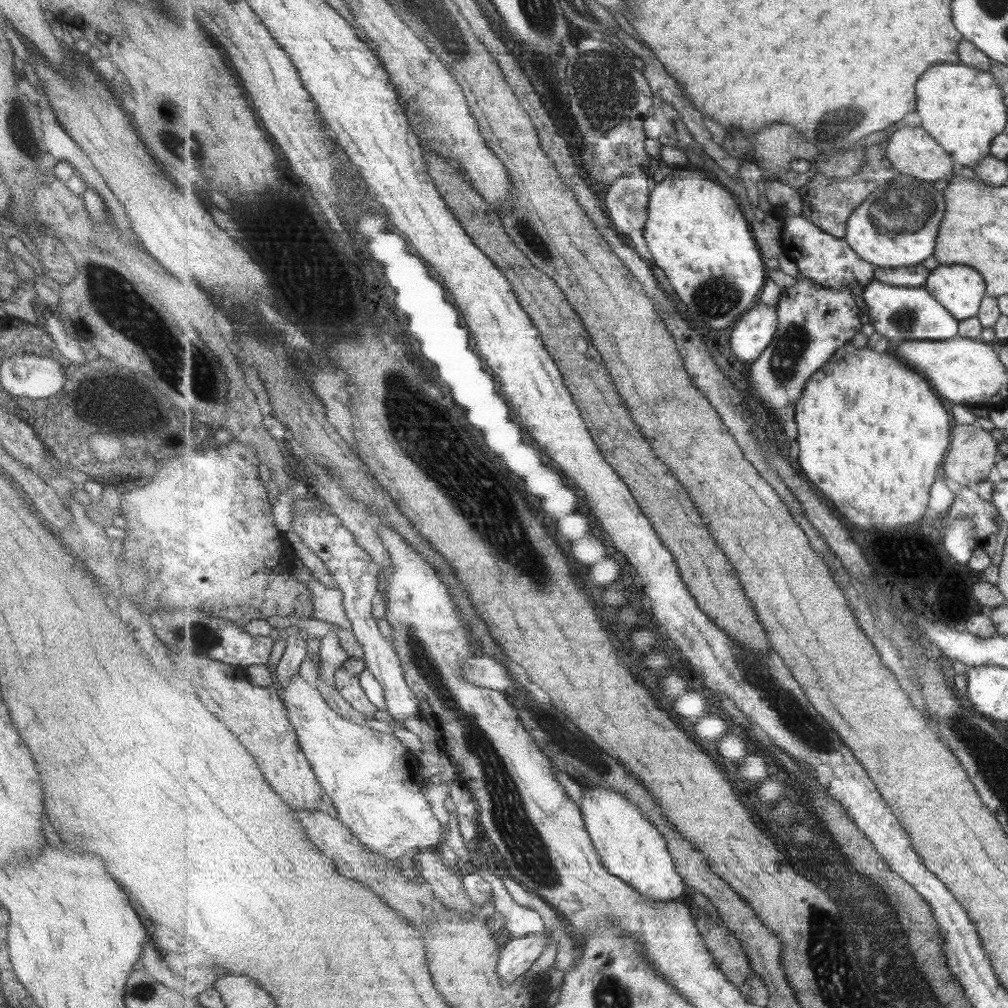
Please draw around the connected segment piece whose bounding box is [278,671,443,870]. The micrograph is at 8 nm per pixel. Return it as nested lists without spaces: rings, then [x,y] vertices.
[[[299,671],[292,676],[288,685],[278,687],[281,691],[283,703],[289,712],[291,725],[294,726],[295,731],[298,733],[303,752],[311,762],[312,768],[315,770],[315,775],[317,775],[319,782],[323,785],[331,803],[338,811],[338,818],[352,830],[351,832],[357,836],[357,840],[361,840],[365,846],[369,846],[369,848],[373,849],[378,855],[385,857],[388,860],[390,867],[393,867],[394,870],[400,869],[398,862],[401,856],[405,856],[405,854],[415,854],[419,850],[435,849],[441,844],[441,838],[443,838],[443,824],[437,820],[435,814],[433,814],[433,810],[431,810],[429,800],[427,800],[425,794],[423,794],[426,780],[423,779],[420,759],[417,755],[414,756],[409,748],[403,745],[403,742],[401,742],[399,738],[395,738],[393,734],[385,734],[385,732],[372,730],[369,726],[359,726],[359,724],[355,725],[353,722],[345,720],[343,716],[340,716],[334,709],[331,709],[331,706],[326,702],[326,699],[322,696],[320,690],[315,685],[309,684],[309,682],[301,676],[301,672]]]

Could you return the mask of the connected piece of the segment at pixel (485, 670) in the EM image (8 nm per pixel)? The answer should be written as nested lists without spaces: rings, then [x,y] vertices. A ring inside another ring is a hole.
[[[479,653],[467,657],[460,664],[460,671],[467,682],[483,688],[509,694],[513,688],[512,676],[504,664],[493,656]]]

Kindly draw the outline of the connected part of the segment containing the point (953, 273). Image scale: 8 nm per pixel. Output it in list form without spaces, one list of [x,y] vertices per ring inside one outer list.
[[[941,265],[931,271],[925,288],[957,320],[964,321],[978,315],[987,282],[982,273],[971,266]]]

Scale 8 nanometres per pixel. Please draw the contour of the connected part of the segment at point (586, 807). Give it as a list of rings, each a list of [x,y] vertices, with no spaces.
[[[595,786],[591,790],[584,790],[582,813],[593,845],[613,876],[618,876],[643,896],[659,902],[675,901],[683,896],[686,882],[678,874],[665,837],[644,816],[638,804],[627,800],[620,792]]]

